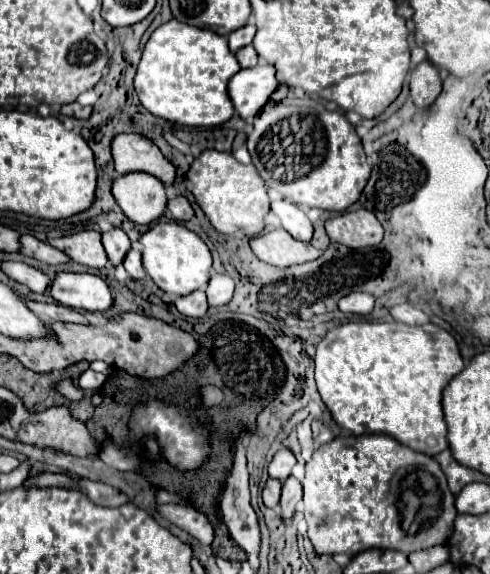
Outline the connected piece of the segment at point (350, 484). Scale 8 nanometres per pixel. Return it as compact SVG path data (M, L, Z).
M385 434L337 436L321 444L305 468L303 504L311 524L307 534L319 554L355 556L369 548L411 554L445 544L457 516L453 502L437 462Z

